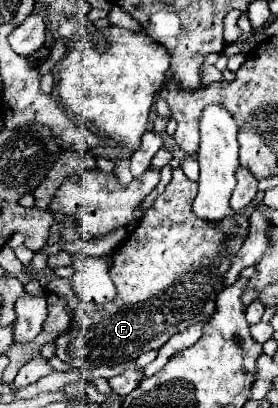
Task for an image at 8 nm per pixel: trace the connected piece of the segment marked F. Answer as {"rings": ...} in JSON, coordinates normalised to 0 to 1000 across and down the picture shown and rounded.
{"rings":[[[651,412],[622,417],[597,468],[561,483],[547,512],[518,522],[504,551],[482,556],[460,586],[396,620],[396,679],[424,708],[417,733],[396,743],[338,743],[338,752],[288,733],[245,811],[194,836],[209,880],[288,904],[468,890],[525,860],[568,860],[568,850],[583,850],[619,821],[755,782],[777,762],[777,723],[806,708],[806,674],[835,650],[835,630],[871,605],[878,576],[892,576],[899,537],[856,522],[799,542],[719,537],[691,517],[705,468],[705,444],[687,444]]]}

